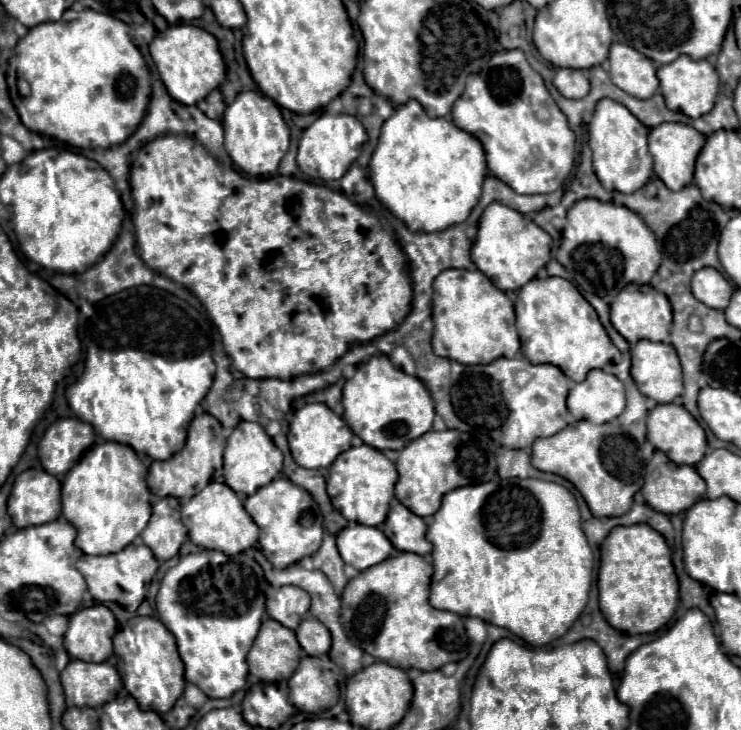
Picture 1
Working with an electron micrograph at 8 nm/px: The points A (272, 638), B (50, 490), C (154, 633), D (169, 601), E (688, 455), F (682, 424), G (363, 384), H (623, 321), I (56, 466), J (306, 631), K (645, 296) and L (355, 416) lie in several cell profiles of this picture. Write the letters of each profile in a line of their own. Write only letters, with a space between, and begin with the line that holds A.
A
B
C
D
E F
G L
H K
I
J

